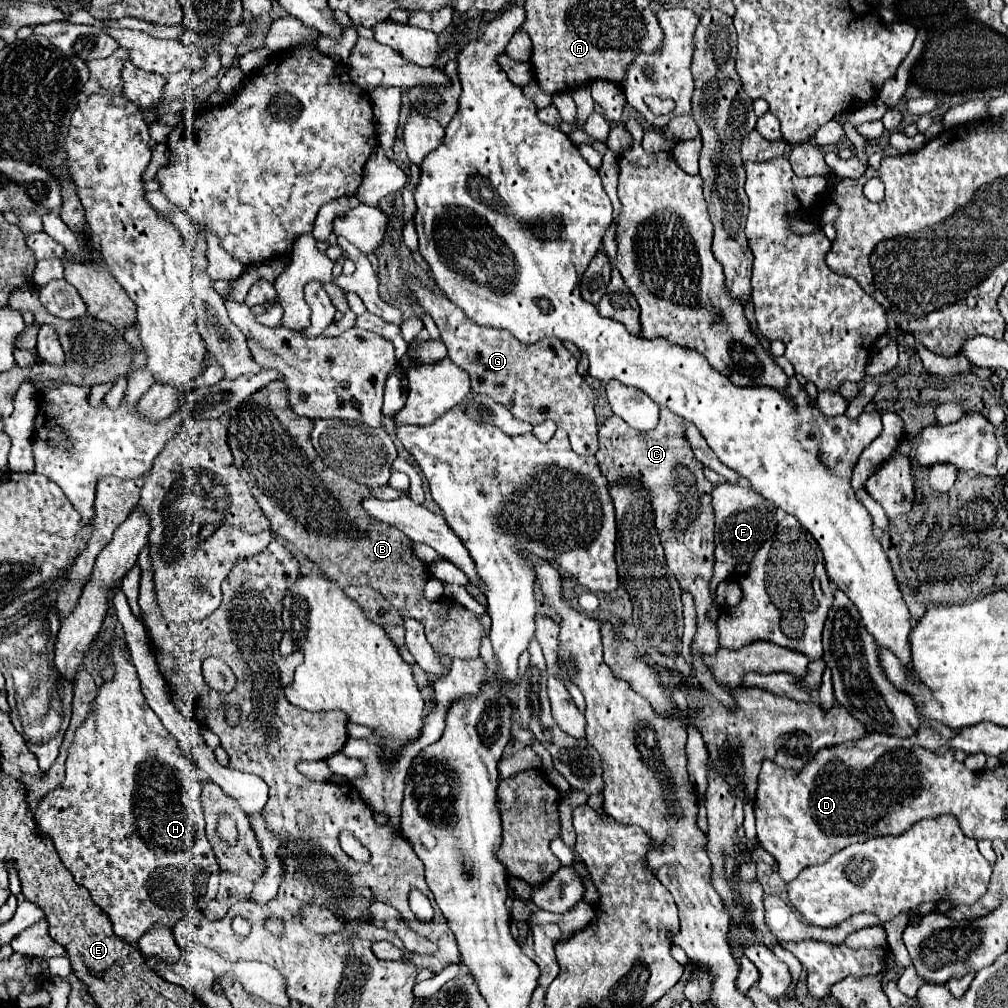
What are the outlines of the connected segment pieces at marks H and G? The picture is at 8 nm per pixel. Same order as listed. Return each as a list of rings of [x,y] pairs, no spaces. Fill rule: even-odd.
[[[111,639],[107,653],[113,677],[97,687],[89,717],[77,727],[69,745],[65,775],[59,787],[41,797],[33,819],[37,835],[53,841],[61,863],[89,891],[93,903],[109,915],[115,933],[127,943],[135,943],[153,925],[175,927],[185,915],[203,909],[217,895],[219,865],[205,837],[195,763],[185,757],[177,739],[147,705],[125,641]]]
[[[419,281],[409,283],[417,295],[421,307],[433,317],[441,331],[441,339],[447,347],[449,359],[465,369],[471,377],[471,389],[485,393],[497,403],[509,407],[509,411],[531,425],[539,425],[545,419],[553,419],[557,427],[565,429],[571,447],[577,455],[597,453],[597,423],[593,413],[595,393],[577,373],[577,359],[563,347],[559,339],[541,339],[539,343],[519,343],[511,333],[501,329],[479,327],[465,317],[445,295],[423,287]]]

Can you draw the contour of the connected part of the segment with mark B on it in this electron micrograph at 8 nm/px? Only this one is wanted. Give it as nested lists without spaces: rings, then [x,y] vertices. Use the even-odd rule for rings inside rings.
[[[271,381],[263,389],[255,391],[247,401],[243,401],[233,413],[229,423],[229,447],[235,457],[235,465],[239,467],[241,477],[249,485],[255,501],[259,503],[261,511],[271,523],[273,533],[289,541],[297,551],[301,551],[311,563],[315,563],[323,575],[339,583],[339,587],[347,585],[369,585],[371,589],[379,591],[391,605],[399,609],[401,615],[413,617],[425,627],[425,635],[429,643],[435,647],[437,653],[445,653],[449,657],[459,659],[477,659],[481,637],[485,633],[479,619],[467,611],[467,609],[455,609],[451,603],[443,607],[439,601],[429,603],[423,597],[423,585],[427,583],[427,567],[421,563],[411,549],[411,541],[395,527],[389,527],[385,523],[373,523],[369,515],[361,509],[361,499],[365,497],[377,497],[377,499],[397,499],[401,491],[395,491],[391,487],[379,487],[375,491],[369,491],[367,487],[353,483],[349,477],[337,475],[333,469],[329,469],[317,455],[317,451],[311,447],[311,433],[313,421],[307,417],[299,417],[293,413],[287,401],[287,385],[279,381]]]

